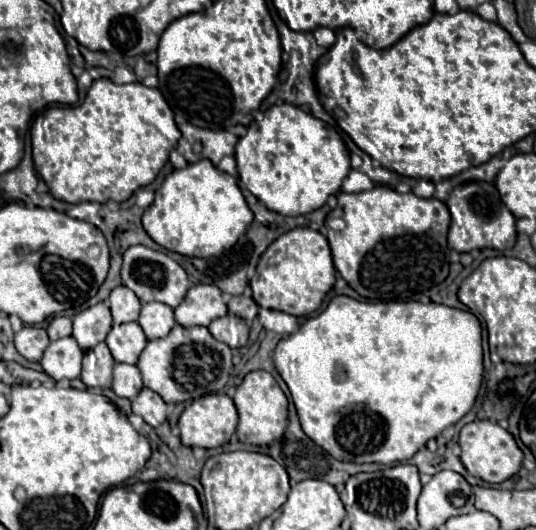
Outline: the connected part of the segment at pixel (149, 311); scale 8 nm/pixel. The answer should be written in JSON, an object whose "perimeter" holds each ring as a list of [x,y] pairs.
{"perimeter":[[[148,302],[142,306],[138,324],[142,326],[148,340],[164,338],[164,336],[168,336],[168,332],[176,324],[174,310],[162,302]]]}

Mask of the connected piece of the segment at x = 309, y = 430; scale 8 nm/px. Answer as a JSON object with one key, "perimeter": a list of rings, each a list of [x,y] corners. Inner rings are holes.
{"perimeter":[[[334,296],[328,306],[318,314],[308,318],[294,334],[282,338],[274,350],[274,364],[282,380],[286,382],[292,402],[298,410],[300,424],[306,432],[308,438],[312,438],[320,448],[324,448],[330,456],[336,456],[338,460],[346,462],[356,462],[356,464],[368,464],[368,462],[378,462],[378,464],[394,464],[394,462],[404,462],[412,458],[418,450],[426,446],[426,442],[434,436],[438,436],[442,430],[448,426],[454,426],[464,414],[468,414],[476,402],[480,384],[482,384],[482,326],[480,320],[468,312],[468,310],[458,310],[442,304],[422,304],[422,302],[358,302],[350,296]],[[336,366],[342,366],[346,372],[346,378],[342,382],[334,380],[334,370]]]}

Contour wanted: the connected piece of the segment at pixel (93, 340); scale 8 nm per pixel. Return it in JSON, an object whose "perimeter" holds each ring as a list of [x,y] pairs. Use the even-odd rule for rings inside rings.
{"perimeter":[[[98,302],[96,306],[75,313],[72,336],[76,338],[82,350],[90,350],[96,344],[104,342],[110,328],[112,328],[110,308],[104,302]]]}

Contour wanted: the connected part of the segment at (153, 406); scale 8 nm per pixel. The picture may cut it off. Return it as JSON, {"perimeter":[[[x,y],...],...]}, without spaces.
{"perimeter":[[[142,388],[142,392],[132,400],[132,412],[142,416],[150,426],[156,428],[166,420],[168,406],[156,392],[152,392],[150,388]]]}

